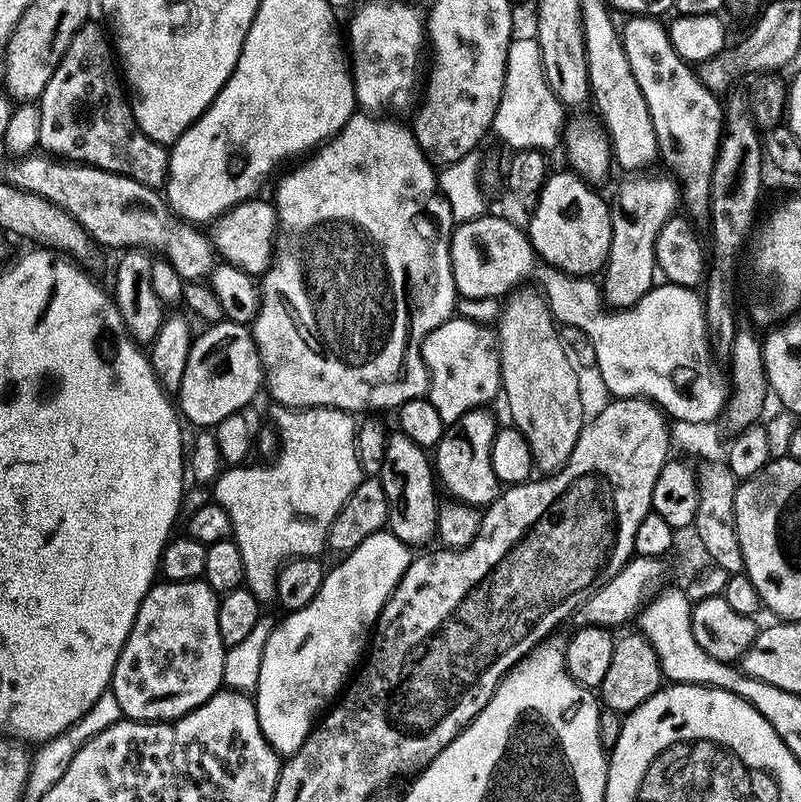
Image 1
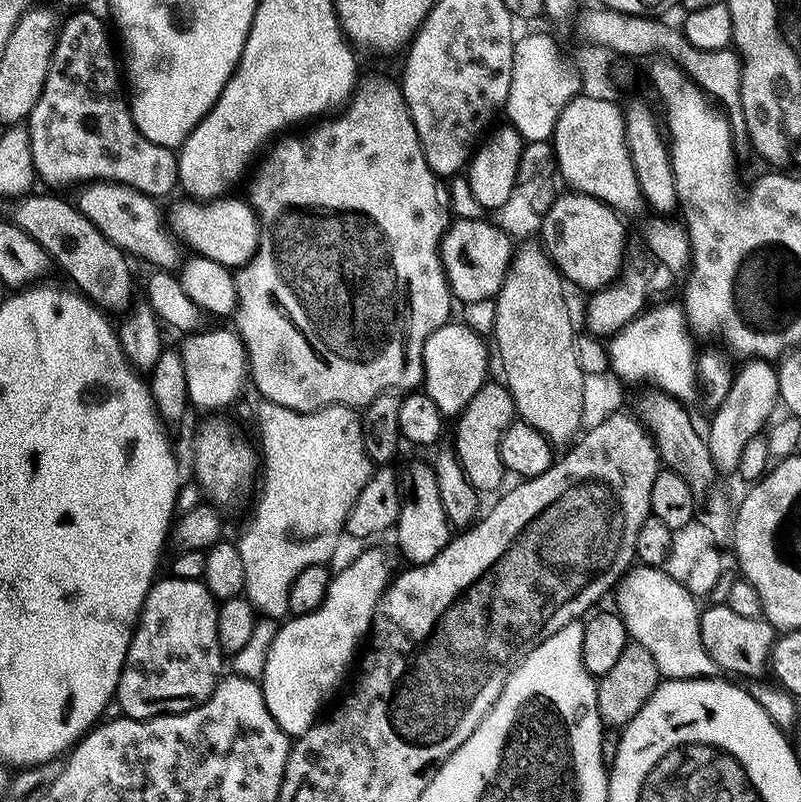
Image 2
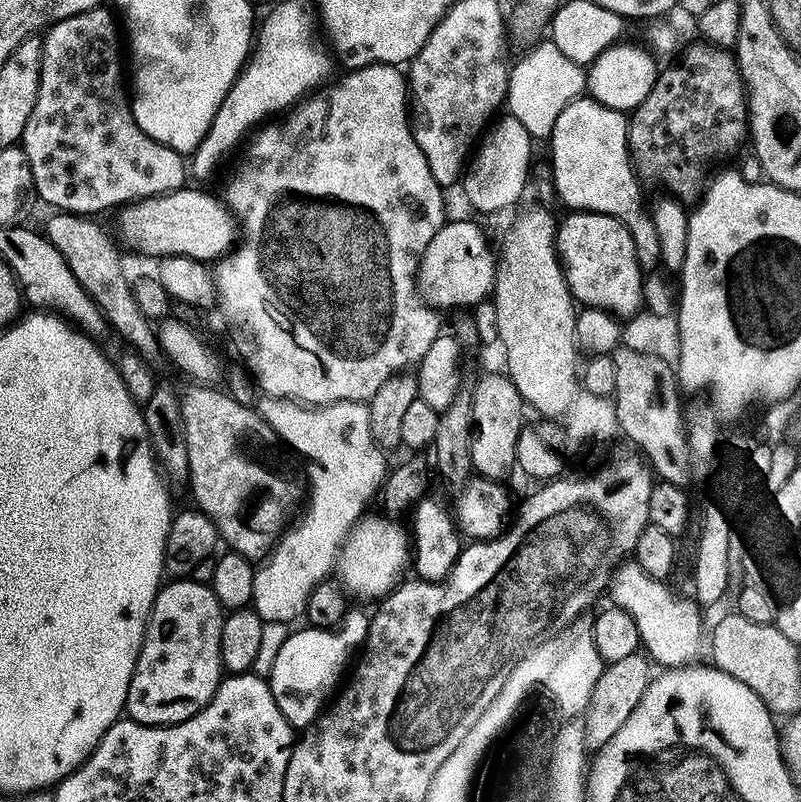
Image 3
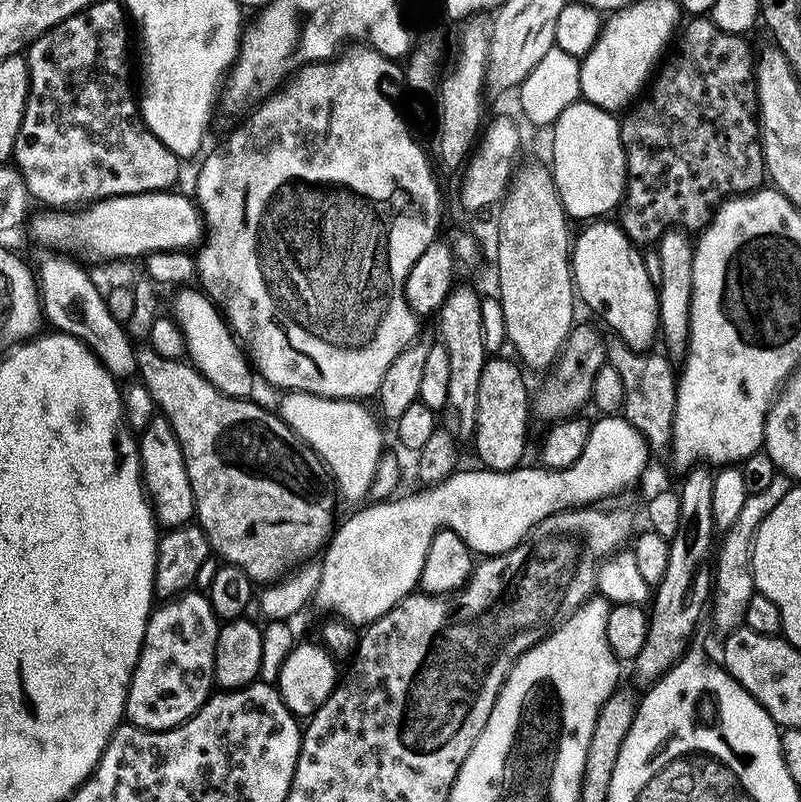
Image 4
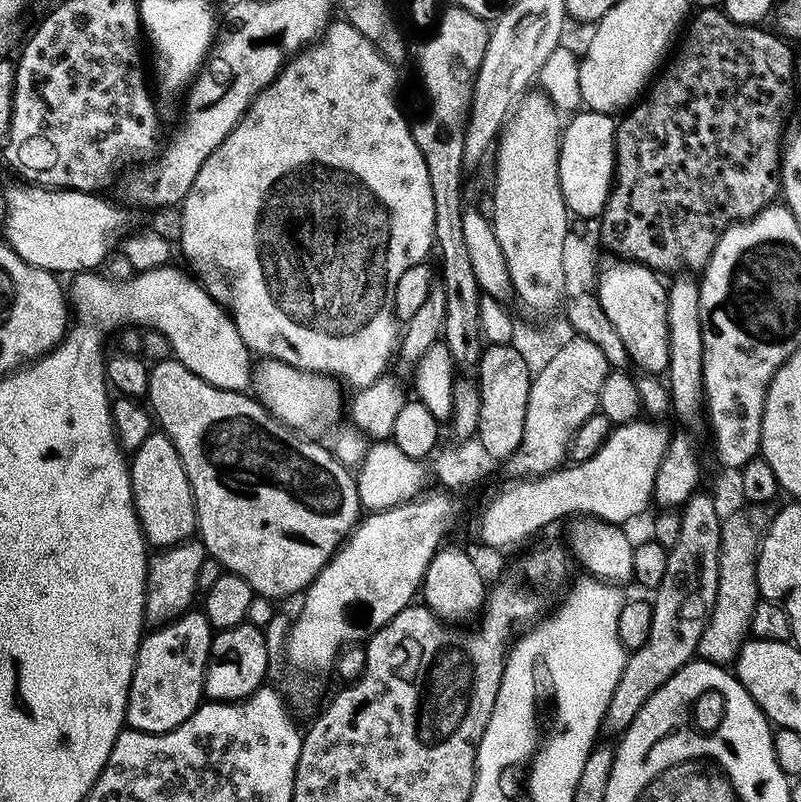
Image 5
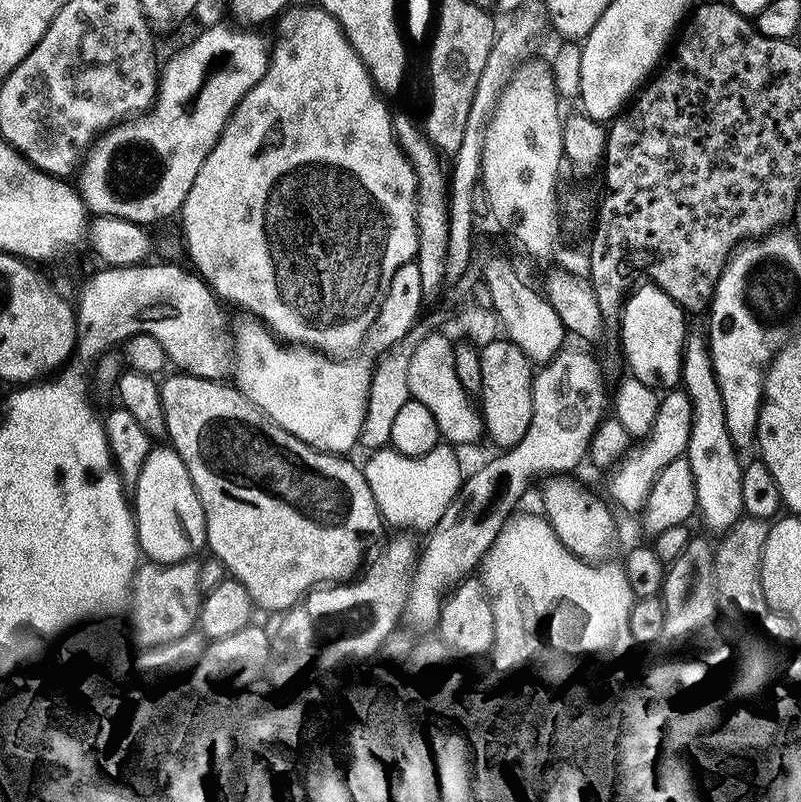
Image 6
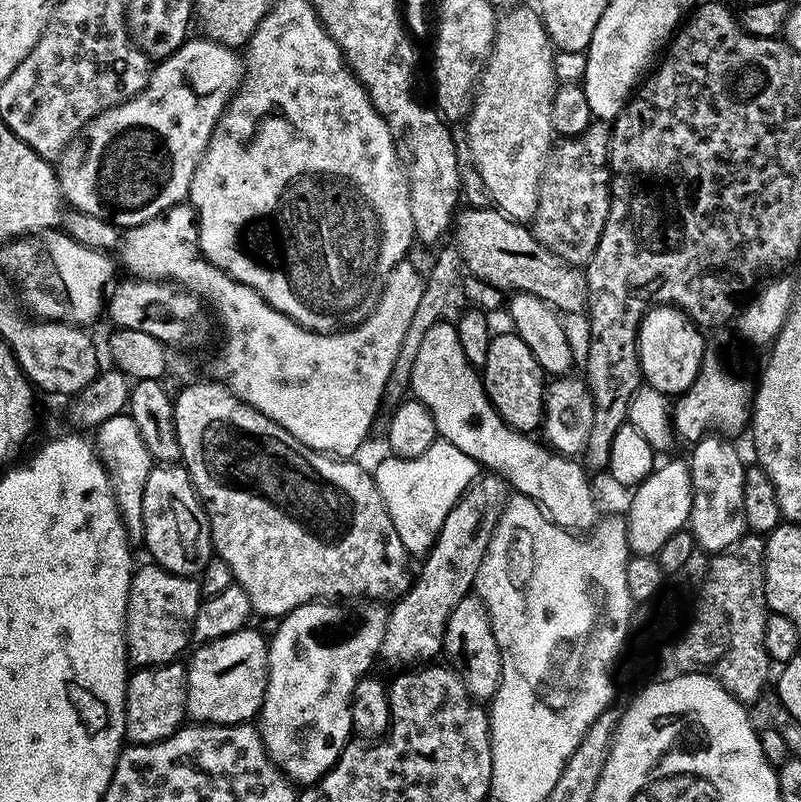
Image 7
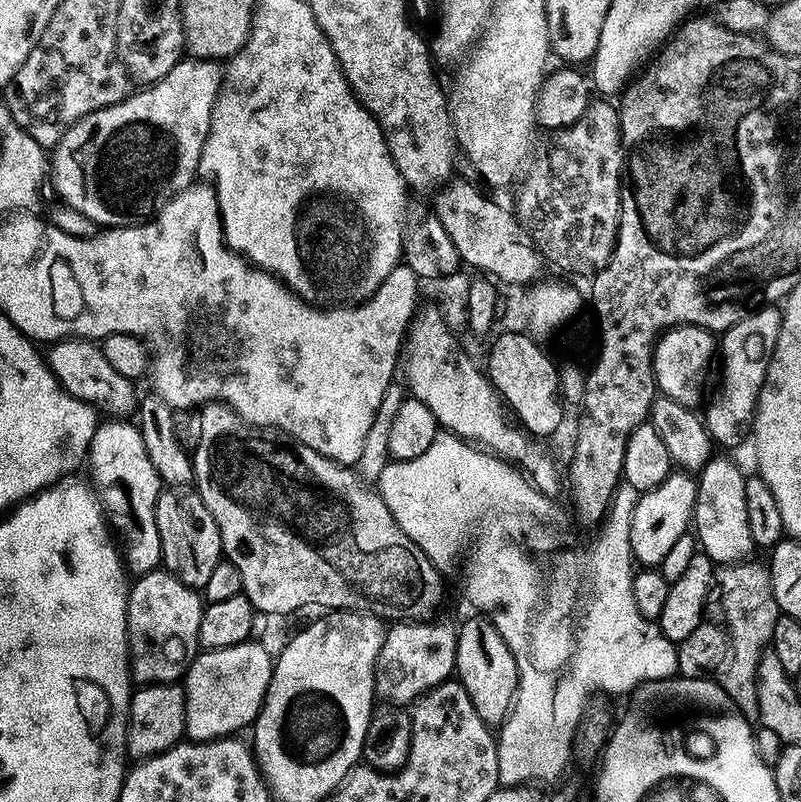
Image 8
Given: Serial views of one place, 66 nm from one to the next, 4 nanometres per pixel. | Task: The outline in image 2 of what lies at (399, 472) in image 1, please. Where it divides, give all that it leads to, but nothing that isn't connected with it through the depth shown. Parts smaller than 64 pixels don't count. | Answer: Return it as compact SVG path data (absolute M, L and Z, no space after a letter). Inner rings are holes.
M416 460L402 472L402 499L400 516L394 527L400 552L408 559L409 565L425 564L434 559L448 545L450 525L446 510L442 510L442 497L438 495L436 472L431 463Z

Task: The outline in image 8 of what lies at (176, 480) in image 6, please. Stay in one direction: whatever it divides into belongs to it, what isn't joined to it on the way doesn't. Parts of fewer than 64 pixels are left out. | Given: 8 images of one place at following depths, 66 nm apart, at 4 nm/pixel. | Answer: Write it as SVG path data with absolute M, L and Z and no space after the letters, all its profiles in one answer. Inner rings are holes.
M195 490L161 491L154 510L154 522L158 522L163 571L178 578L178 582L186 586L202 590L210 579L214 566L218 566L222 559L218 526L210 510L206 510L202 498Z

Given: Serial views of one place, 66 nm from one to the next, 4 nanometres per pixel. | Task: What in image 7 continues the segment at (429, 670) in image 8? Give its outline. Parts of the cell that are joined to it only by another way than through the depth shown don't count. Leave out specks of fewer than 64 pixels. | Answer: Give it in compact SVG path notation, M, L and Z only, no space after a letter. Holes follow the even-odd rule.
M492 474L485 477L484 481L481 479L469 486L450 514L446 514L446 522L442 522L432 548L423 557L424 565L420 572L418 568L412 587L391 605L380 656L396 668L424 666L435 661L432 659L439 657L444 647L444 631L450 614L458 602L473 591L482 558L488 553L492 531L500 518L500 509L506 503L505 493L500 493L501 481Z

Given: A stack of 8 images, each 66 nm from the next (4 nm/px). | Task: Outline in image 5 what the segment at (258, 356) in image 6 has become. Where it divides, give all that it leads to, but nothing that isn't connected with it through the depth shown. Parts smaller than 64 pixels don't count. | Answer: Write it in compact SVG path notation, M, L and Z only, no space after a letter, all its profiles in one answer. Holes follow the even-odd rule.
M261 359L254 368L255 395L261 404L287 428L291 428L300 434L316 434L312 432L324 432L328 427L332 428L340 420L340 411L345 411L346 400L340 397L341 385L333 377L322 376L318 372L301 372L299 368L283 364L281 360Z

